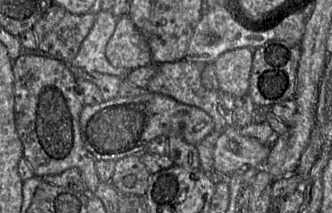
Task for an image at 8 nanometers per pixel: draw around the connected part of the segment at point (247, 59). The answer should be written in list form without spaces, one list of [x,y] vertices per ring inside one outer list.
[[[240,48],[223,53],[213,64],[218,90],[236,98],[248,93],[254,50]]]

